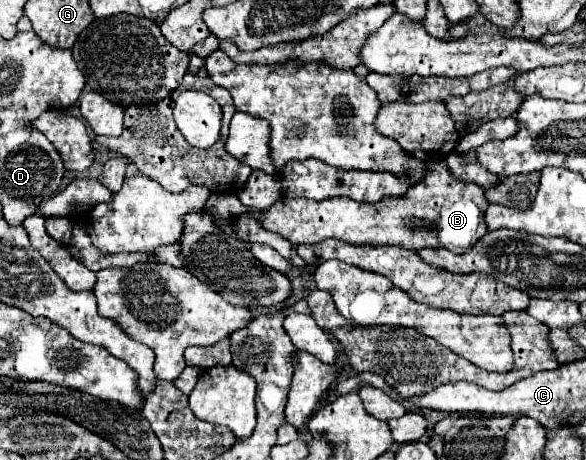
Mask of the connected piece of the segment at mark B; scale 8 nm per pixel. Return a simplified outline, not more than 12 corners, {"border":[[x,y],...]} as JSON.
{"border":[[445,161],[403,197],[279,199],[261,225],[293,245],[445,247],[489,203]]}

